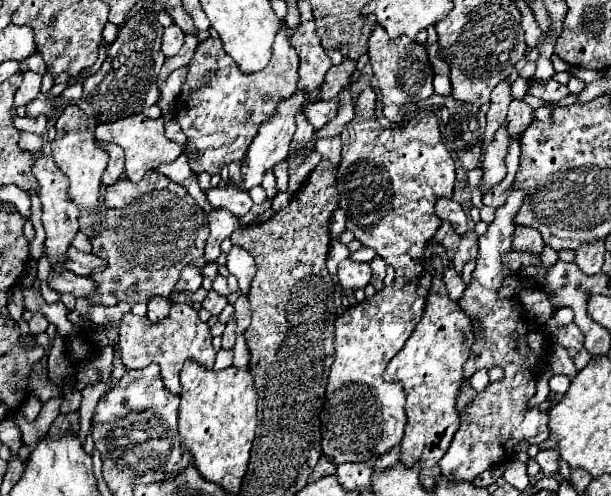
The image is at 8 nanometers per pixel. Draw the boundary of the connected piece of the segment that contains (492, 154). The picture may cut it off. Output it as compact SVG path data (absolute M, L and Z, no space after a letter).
M501 126L495 134L495 140L487 146L479 168L483 170L481 176L481 194L485 194L487 190L491 190L495 184L499 184L505 174L505 154L507 154L507 144L509 144L509 134L505 130L505 126Z

